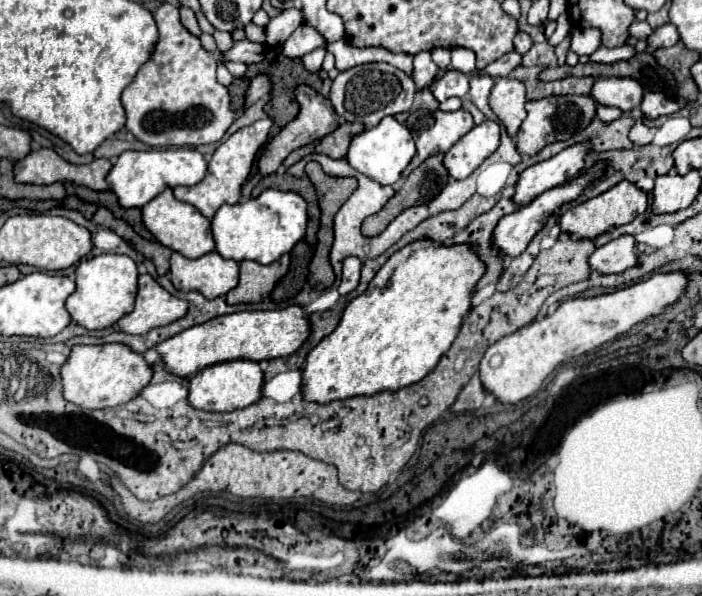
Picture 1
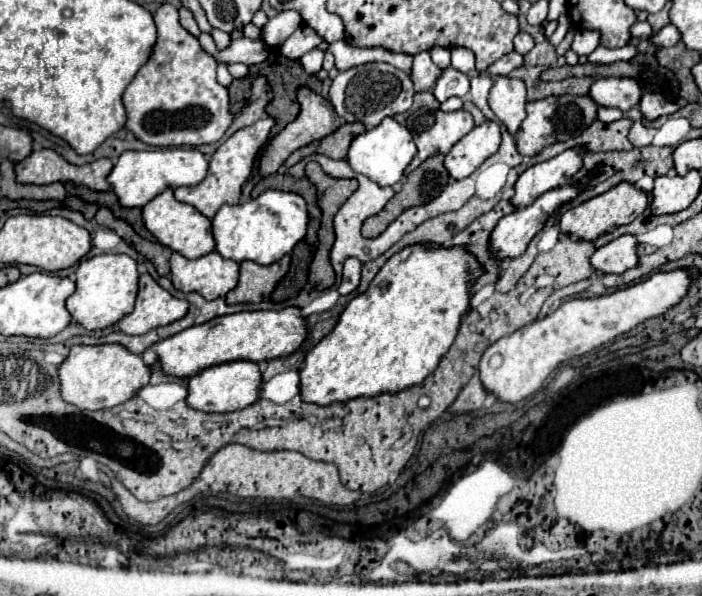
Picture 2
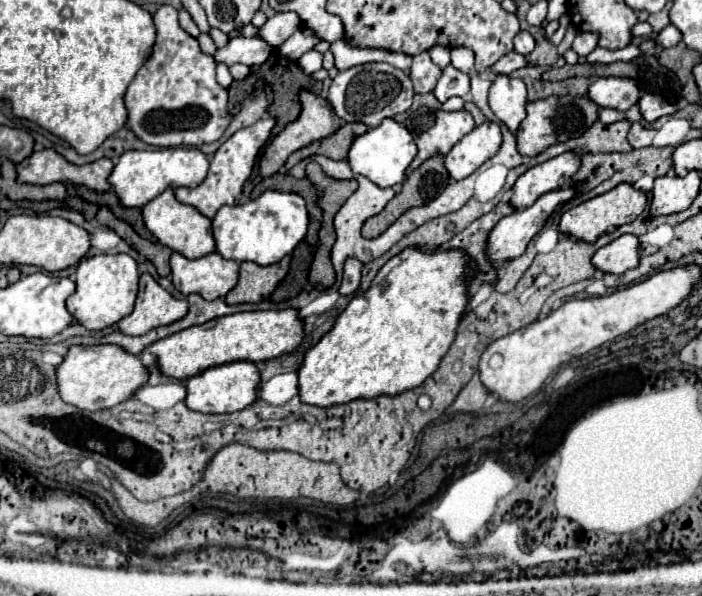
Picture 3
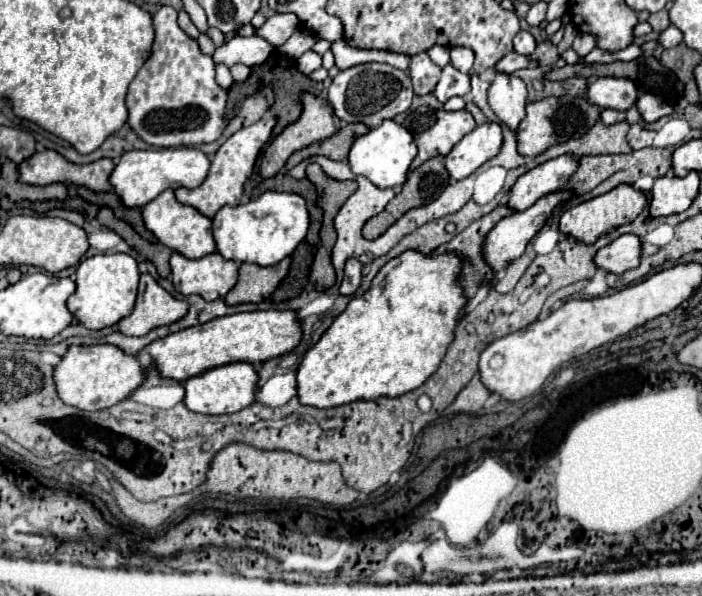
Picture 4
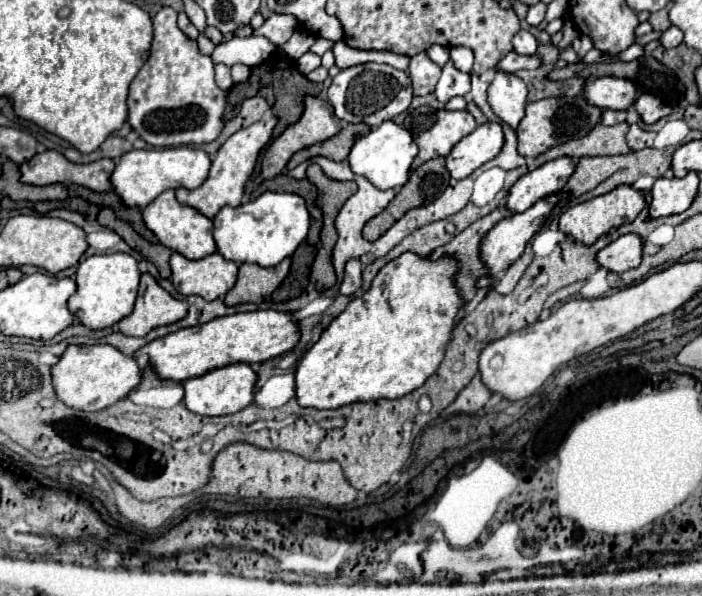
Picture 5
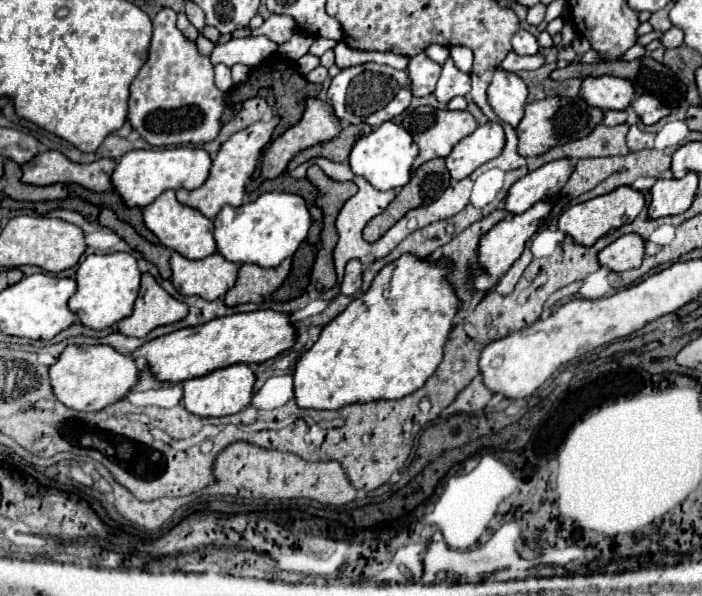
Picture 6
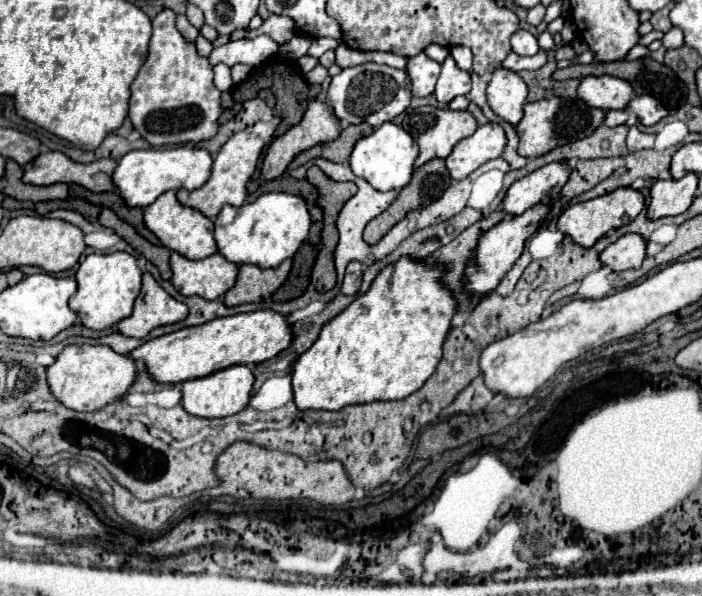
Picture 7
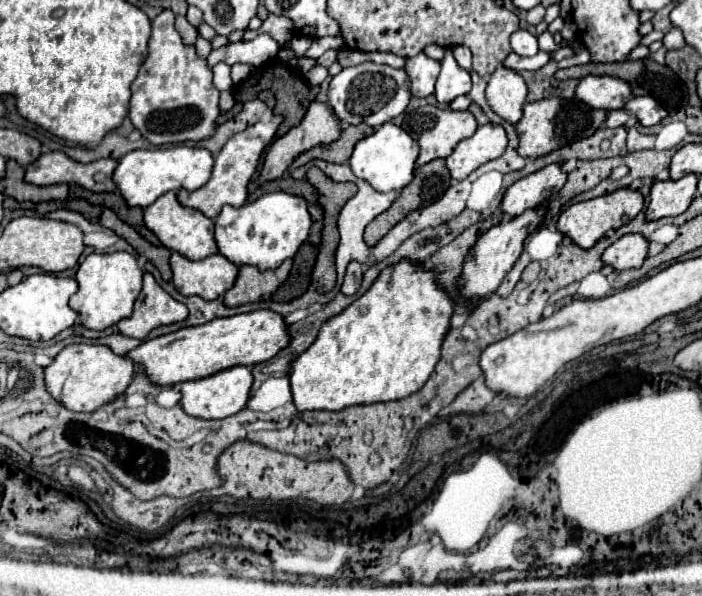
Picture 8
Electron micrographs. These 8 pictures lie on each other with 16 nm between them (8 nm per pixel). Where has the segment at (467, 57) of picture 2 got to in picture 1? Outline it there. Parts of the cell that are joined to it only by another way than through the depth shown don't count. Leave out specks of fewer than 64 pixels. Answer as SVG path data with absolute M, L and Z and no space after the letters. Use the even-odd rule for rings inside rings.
M452 48L452 64L450 66L464 74L470 74L476 70L476 56L468 48Z

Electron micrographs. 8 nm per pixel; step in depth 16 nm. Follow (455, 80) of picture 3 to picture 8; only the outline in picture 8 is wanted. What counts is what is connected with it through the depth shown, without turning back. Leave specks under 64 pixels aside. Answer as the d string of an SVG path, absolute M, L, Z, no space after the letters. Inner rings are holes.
M446 48L446 54L442 58L442 70L436 80L436 98L440 104L452 102L456 96L468 94L472 88L470 72L460 68L456 64L456 58L452 56L452 48Z

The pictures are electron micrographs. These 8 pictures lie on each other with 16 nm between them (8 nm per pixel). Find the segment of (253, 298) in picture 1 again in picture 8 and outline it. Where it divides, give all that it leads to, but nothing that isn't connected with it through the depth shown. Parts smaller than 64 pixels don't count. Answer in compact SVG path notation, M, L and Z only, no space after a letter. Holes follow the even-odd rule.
M286 260L280 268L266 272L260 272L258 268L252 266L242 266L236 284L224 294L224 304L240 306L240 304L260 302L270 298L280 288L280 284L288 278L290 268L292 268L292 260Z

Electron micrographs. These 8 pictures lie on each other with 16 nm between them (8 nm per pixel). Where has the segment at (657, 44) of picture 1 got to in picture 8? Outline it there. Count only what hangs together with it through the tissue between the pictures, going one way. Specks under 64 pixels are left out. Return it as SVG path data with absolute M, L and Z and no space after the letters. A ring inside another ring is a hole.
M672 28L672 30L664 36L662 42L664 42L666 50L680 50L680 48L686 46L686 40L684 40L684 34L682 34L680 28Z

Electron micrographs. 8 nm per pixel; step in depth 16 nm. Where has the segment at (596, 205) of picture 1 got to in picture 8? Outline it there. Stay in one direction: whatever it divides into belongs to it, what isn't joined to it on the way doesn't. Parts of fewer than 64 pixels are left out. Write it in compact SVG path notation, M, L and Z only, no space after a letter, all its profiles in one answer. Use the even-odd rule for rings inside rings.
M620 188L612 194L594 198L594 200L586 200L586 202L578 202L568 206L566 210L562 210L560 218L558 218L558 230L568 236L576 246L588 250L592 248L608 230L616 230L622 224L630 222L632 218L636 218L636 214L644 208L644 198L638 190L630 190L630 188Z

